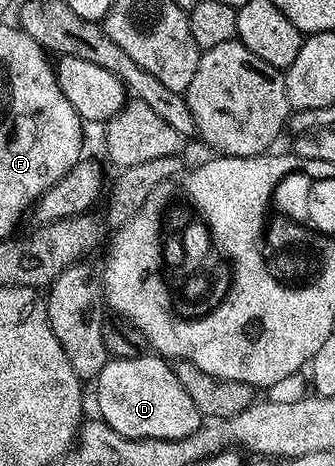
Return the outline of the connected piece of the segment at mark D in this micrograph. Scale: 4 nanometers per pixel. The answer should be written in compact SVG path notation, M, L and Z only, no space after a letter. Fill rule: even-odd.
M146 352L138 358L110 357L109 363L95 379L97 386L97 410L100 421L106 422L119 436L128 438L150 438L151 440L183 440L203 425L203 415L195 408L191 396L175 376L173 366L164 357Z

